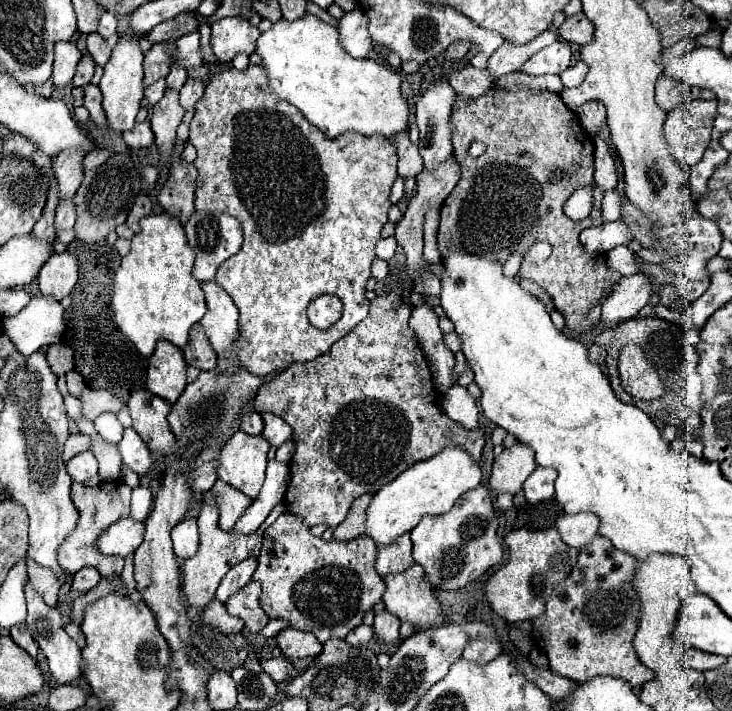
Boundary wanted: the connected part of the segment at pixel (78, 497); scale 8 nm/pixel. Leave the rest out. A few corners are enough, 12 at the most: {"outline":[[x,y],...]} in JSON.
{"outline":[[72,484],[80,512],[58,550],[66,572],[94,566],[118,578],[124,560],[104,556],[96,538],[130,514],[130,486]]}

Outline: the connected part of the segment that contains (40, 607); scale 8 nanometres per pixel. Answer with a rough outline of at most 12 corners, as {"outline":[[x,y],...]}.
{"outline":[[26,584],[26,626],[58,684],[78,680],[84,658],[60,612]]}

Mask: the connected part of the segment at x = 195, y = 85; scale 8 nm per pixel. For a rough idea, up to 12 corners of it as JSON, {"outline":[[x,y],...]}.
{"outline":[[188,80],[180,90],[184,110],[194,106],[204,94],[204,84]]}

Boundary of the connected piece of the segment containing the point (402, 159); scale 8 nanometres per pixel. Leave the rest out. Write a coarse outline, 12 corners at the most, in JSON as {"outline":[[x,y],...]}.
{"outline":[[408,132],[392,138],[398,152],[398,174],[402,178],[422,172],[418,146]]}

